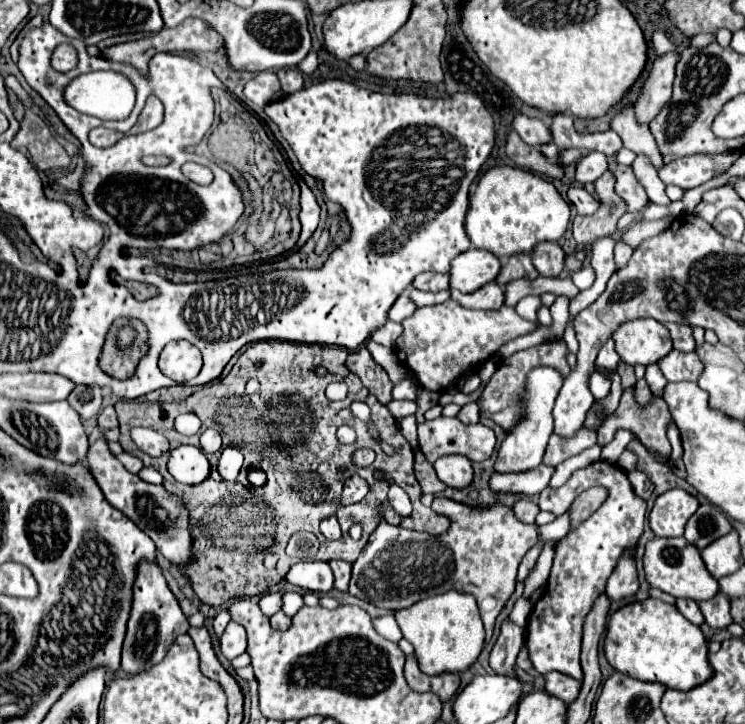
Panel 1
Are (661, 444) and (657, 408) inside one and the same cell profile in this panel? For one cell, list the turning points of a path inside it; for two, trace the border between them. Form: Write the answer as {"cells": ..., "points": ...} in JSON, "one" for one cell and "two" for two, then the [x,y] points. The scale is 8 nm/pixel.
{"cells":"one","points":[[650,428]]}

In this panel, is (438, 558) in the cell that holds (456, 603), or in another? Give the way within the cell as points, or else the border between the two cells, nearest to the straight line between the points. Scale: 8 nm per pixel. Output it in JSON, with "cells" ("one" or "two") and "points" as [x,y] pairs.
{"cells":"two","points":[[394,613],[394,611],[415,605],[419,600],[443,595],[445,592],[457,591],[463,594],[470,594],[477,601],[486,630],[487,642]]}

